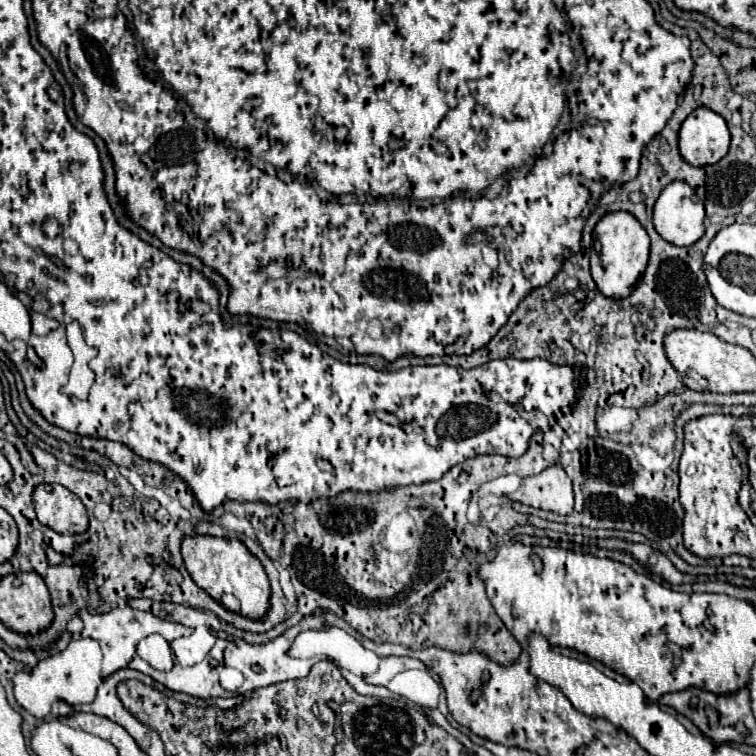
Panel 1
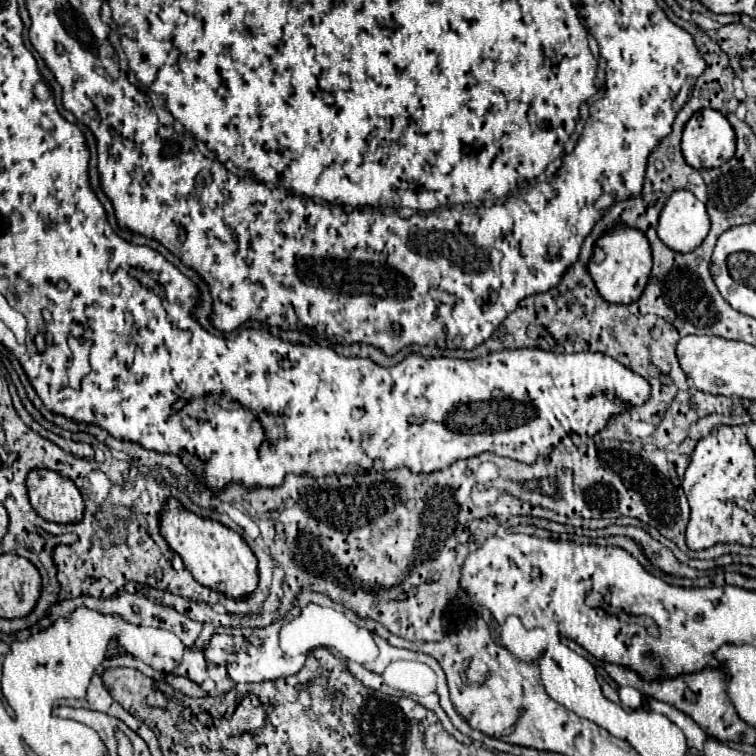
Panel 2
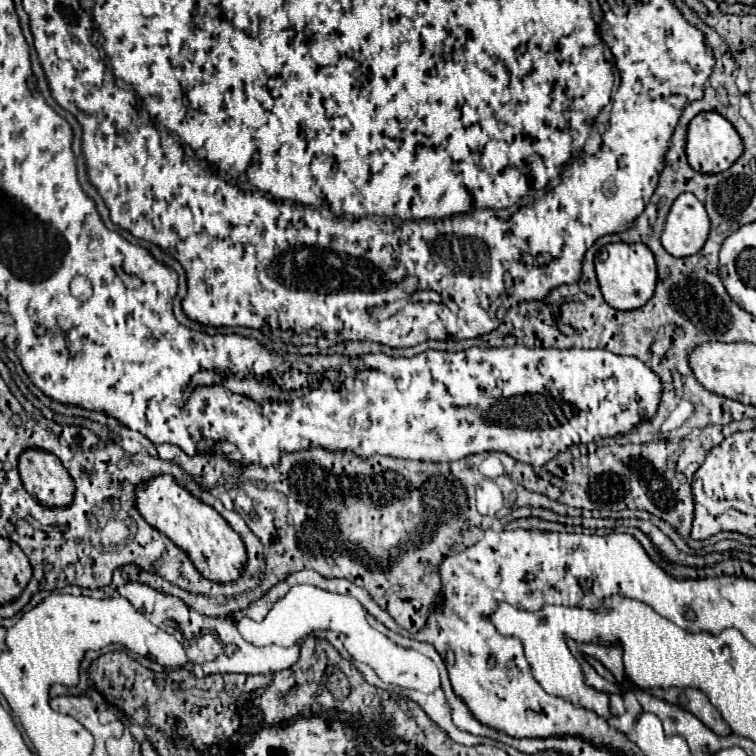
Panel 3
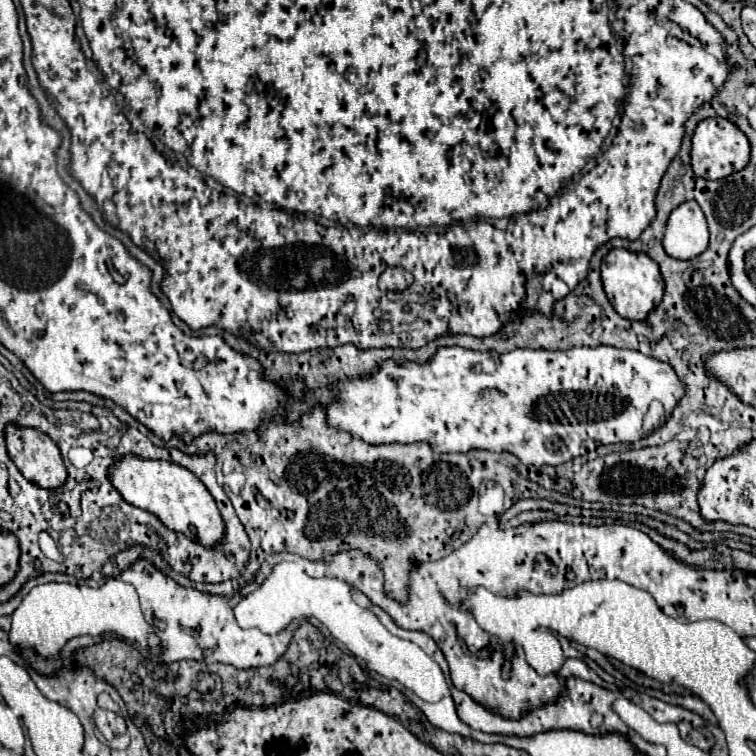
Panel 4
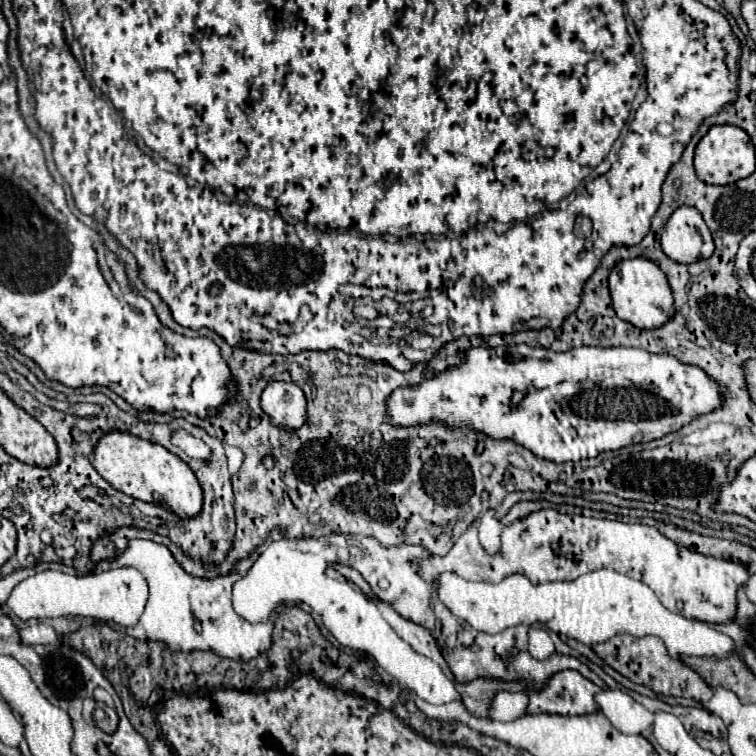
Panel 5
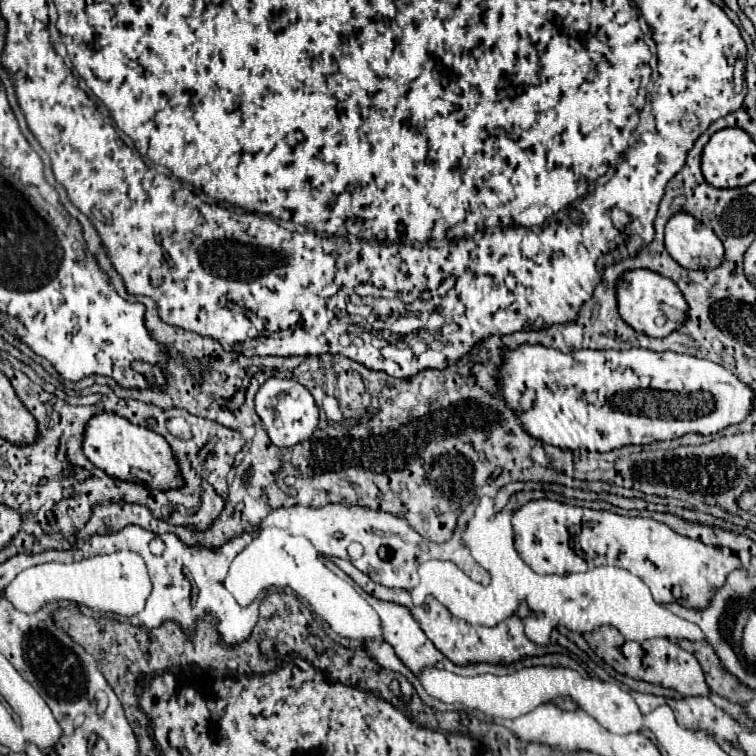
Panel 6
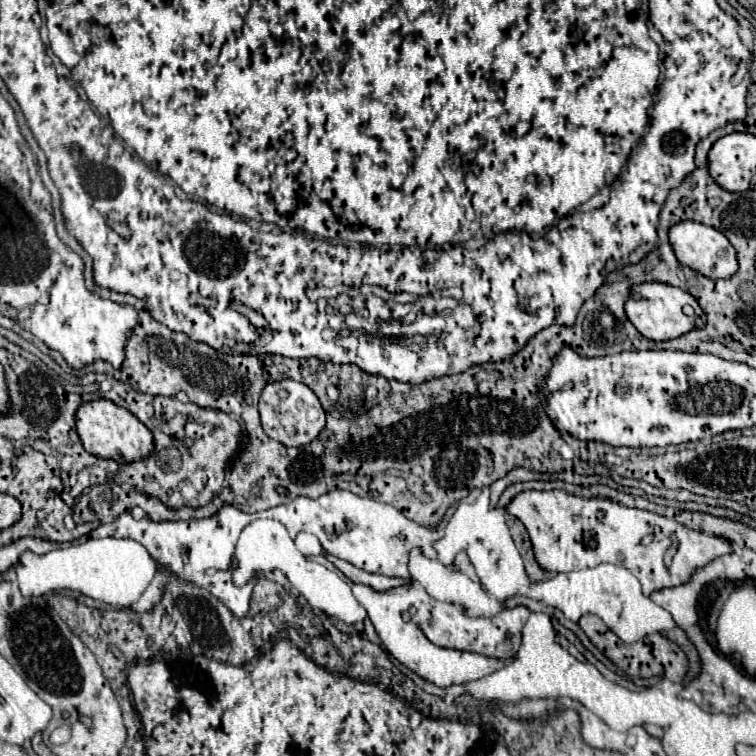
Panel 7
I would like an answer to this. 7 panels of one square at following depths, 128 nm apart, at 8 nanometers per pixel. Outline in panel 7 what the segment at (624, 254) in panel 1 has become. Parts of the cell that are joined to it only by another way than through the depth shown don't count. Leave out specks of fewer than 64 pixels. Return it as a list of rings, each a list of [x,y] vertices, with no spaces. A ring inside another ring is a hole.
[[[646,282],[646,284],[638,284],[632,288],[628,302],[626,302],[626,316],[630,318],[630,322],[636,326],[636,330],[654,342],[664,342],[664,340],[672,340],[678,338],[690,330],[696,330],[702,326],[704,322],[704,310],[700,308],[700,304],[696,302],[696,298],[688,292],[684,292],[682,288],[670,286],[670,284],[660,284],[660,282]],[[690,304],[696,310],[696,318],[688,318],[682,312],[682,306]]]

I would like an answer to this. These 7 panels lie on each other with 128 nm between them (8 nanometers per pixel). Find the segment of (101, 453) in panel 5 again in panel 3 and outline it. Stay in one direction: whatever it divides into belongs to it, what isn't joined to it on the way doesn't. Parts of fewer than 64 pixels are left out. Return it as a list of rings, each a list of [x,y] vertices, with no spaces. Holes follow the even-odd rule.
[[[160,474],[140,482],[136,486],[136,508],[148,524],[152,524],[176,546],[180,546],[208,580],[230,582],[240,576],[246,560],[246,550],[240,536],[210,504],[204,504],[200,498],[190,494],[176,482],[174,476]]]

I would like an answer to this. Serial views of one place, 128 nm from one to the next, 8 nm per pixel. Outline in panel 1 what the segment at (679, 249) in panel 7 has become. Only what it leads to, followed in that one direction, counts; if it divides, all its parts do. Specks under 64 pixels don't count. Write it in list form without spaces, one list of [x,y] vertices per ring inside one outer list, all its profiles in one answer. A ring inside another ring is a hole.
[[[680,180],[670,182],[662,190],[662,194],[654,206],[654,228],[666,242],[670,242],[674,246],[692,246],[694,242],[698,242],[706,230],[704,218],[706,218],[704,202],[696,196],[696,192],[686,182],[680,182]]]

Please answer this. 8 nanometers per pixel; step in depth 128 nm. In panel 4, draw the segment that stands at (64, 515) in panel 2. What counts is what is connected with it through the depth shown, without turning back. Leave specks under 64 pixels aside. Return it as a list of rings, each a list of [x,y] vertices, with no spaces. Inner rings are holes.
[[[10,422],[4,430],[4,436],[6,436],[6,448],[8,448],[12,462],[18,466],[18,470],[28,480],[40,484],[42,488],[58,488],[60,484],[64,484],[64,480],[68,476],[66,466],[64,466],[58,446],[54,444],[54,440],[48,434],[44,434],[36,428],[26,428],[26,426],[18,426],[18,424]]]

